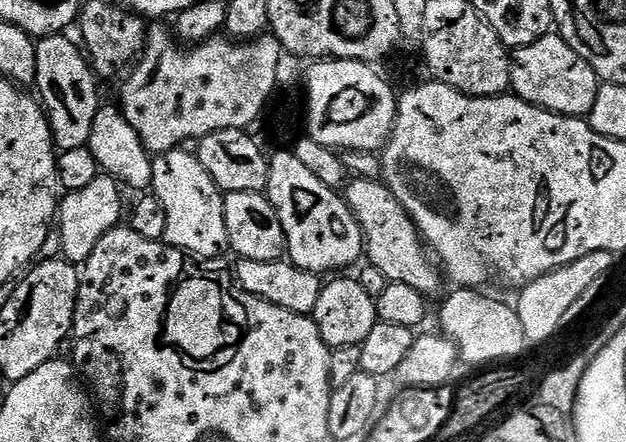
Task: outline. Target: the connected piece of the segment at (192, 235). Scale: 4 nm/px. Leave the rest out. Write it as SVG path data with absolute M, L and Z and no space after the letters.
M188 150L161 152L152 161L151 191L160 200L163 210L166 210L166 234L163 241L171 248L177 248L178 251L193 258L212 262L215 256L229 251L226 218L224 217L224 196L210 178L210 174L206 174L199 155L192 153L191 156L190 153L184 151Z

